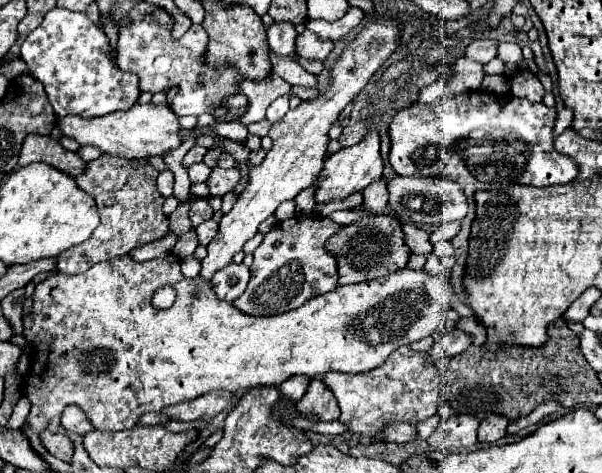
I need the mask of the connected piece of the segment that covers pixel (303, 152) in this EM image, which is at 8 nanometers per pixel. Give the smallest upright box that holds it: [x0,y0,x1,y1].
[200,20,400,280]

